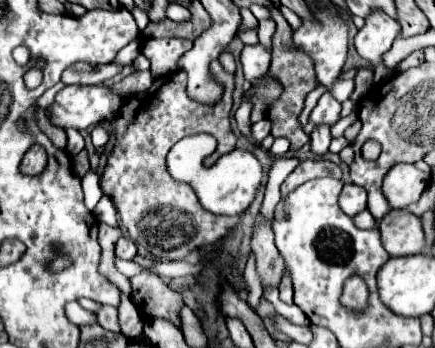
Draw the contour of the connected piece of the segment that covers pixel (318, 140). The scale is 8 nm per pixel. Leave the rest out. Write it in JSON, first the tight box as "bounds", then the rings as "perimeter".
{"bounds":[310,124,330,154],"perimeter":[[[318,124],[314,126],[312,134],[310,134],[310,142],[312,142],[312,152],[314,154],[324,154],[328,152],[328,146],[330,146],[330,126],[328,124]]]}

